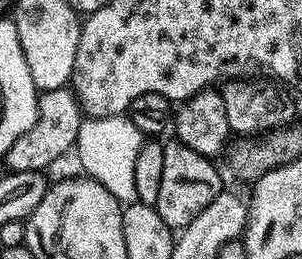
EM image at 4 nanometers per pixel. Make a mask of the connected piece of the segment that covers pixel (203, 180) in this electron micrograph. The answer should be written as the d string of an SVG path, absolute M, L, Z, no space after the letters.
M177 141L167 142L164 146L164 174L160 177L160 197L157 201L160 217L164 217L164 225L172 229L181 229L192 225L208 205L224 189L222 175L217 171L215 160L196 153L188 145Z

